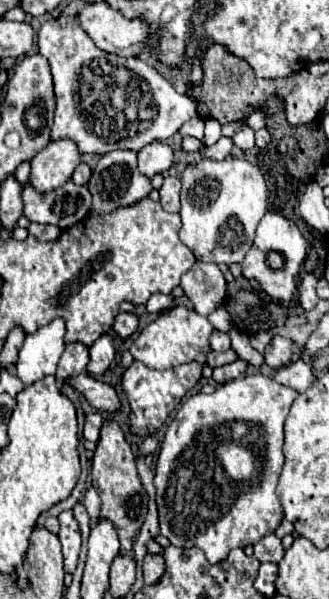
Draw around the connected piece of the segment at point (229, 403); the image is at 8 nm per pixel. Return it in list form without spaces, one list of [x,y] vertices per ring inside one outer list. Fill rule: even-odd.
[[[253,374],[253,376],[241,376],[241,378],[235,378],[227,384],[221,384],[211,394],[199,392],[195,396],[189,396],[181,404],[181,408],[177,410],[175,418],[171,420],[171,424],[165,432],[165,438],[161,442],[161,452],[157,458],[157,466],[155,466],[155,488],[157,488],[155,500],[157,500],[157,508],[159,508],[159,532],[161,532],[161,536],[167,536],[173,546],[185,546],[185,548],[197,546],[205,552],[209,564],[219,564],[227,558],[227,554],[233,548],[245,548],[249,544],[257,544],[263,536],[275,532],[275,528],[283,520],[283,508],[281,508],[281,502],[275,494],[275,486],[277,486],[279,474],[283,468],[283,452],[281,452],[281,448],[283,448],[283,422],[285,422],[289,408],[291,408],[295,398],[297,398],[297,392],[293,388],[277,384],[271,376]]]

